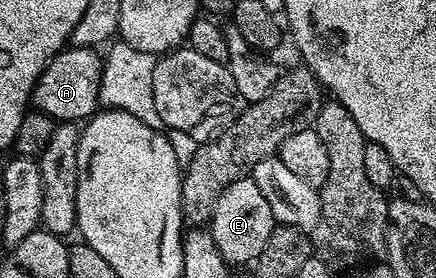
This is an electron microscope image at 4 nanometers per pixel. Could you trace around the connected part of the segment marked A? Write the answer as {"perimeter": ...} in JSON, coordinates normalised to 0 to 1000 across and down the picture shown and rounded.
{"perimeter":[[[156,162],[135,183],[94,259],[71,338],[78,392],[92,410],[110,410],[128,442],[188,442],[229,392],[227,306],[236,270],[236,209],[225,176],[204,165]]]}

